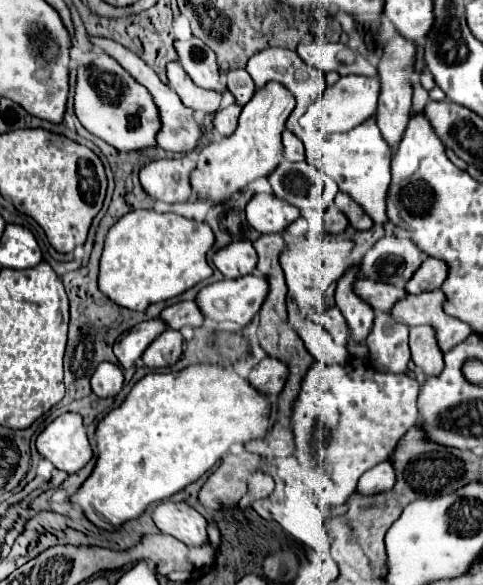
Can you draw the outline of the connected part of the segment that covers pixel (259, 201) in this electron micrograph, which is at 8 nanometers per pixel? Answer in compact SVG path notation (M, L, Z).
M255 193L245 207L247 221L259 233L283 233L283 229L301 217L301 211L273 193Z

